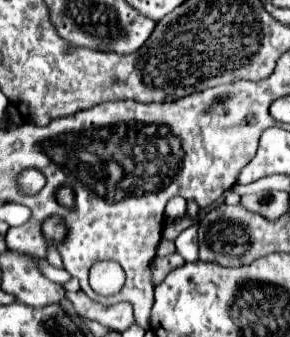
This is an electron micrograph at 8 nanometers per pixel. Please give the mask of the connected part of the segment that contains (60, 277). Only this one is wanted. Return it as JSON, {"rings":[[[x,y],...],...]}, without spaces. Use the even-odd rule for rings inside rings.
{"rings":[[[33,258],[33,260],[37,260],[39,264],[41,264],[41,272],[49,278],[49,280],[53,280],[53,282],[59,282],[59,284],[65,284],[65,282],[69,282],[71,280],[71,274],[67,272],[67,270],[61,270],[61,268],[53,268],[45,258]]]}

